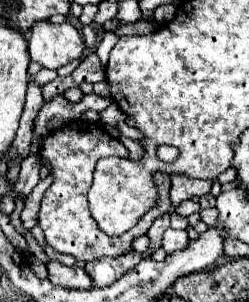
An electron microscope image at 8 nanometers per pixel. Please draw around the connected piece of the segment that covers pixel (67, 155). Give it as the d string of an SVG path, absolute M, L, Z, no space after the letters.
M75 120L71 124L61 126L59 130L53 130L43 142L41 156L51 162L55 180L45 190L45 196L41 200L39 226L43 228L45 240L53 250L69 254L79 262L91 262L91 260L97 260L97 258L103 258L103 256L119 258L119 256L129 254L133 250L133 240L137 236L147 234L153 220L171 210L171 200L169 200L171 178L163 172L155 172L153 182L155 182L155 188L157 188L157 202L151 210L147 210L139 218L139 222L133 226L133 230L129 230L129 232L125 232L117 238L107 236L105 232L99 230L97 222L91 218L91 212L87 208L87 190L89 190L91 180L93 180L95 162L99 158L105 158L105 156L127 158L127 148L117 138L111 138L111 136L103 134L97 124L87 124L85 120Z

